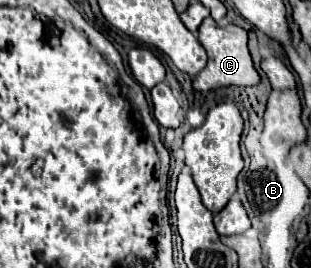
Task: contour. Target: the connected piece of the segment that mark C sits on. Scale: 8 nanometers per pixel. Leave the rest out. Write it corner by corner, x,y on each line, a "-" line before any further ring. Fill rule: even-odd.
205,18
199,26
199,42
209,54
207,66
193,78
195,90
213,90
221,86
255,86
259,84
259,74
253,68
251,54
247,50
247,32
241,26
229,24
219,26
213,18

